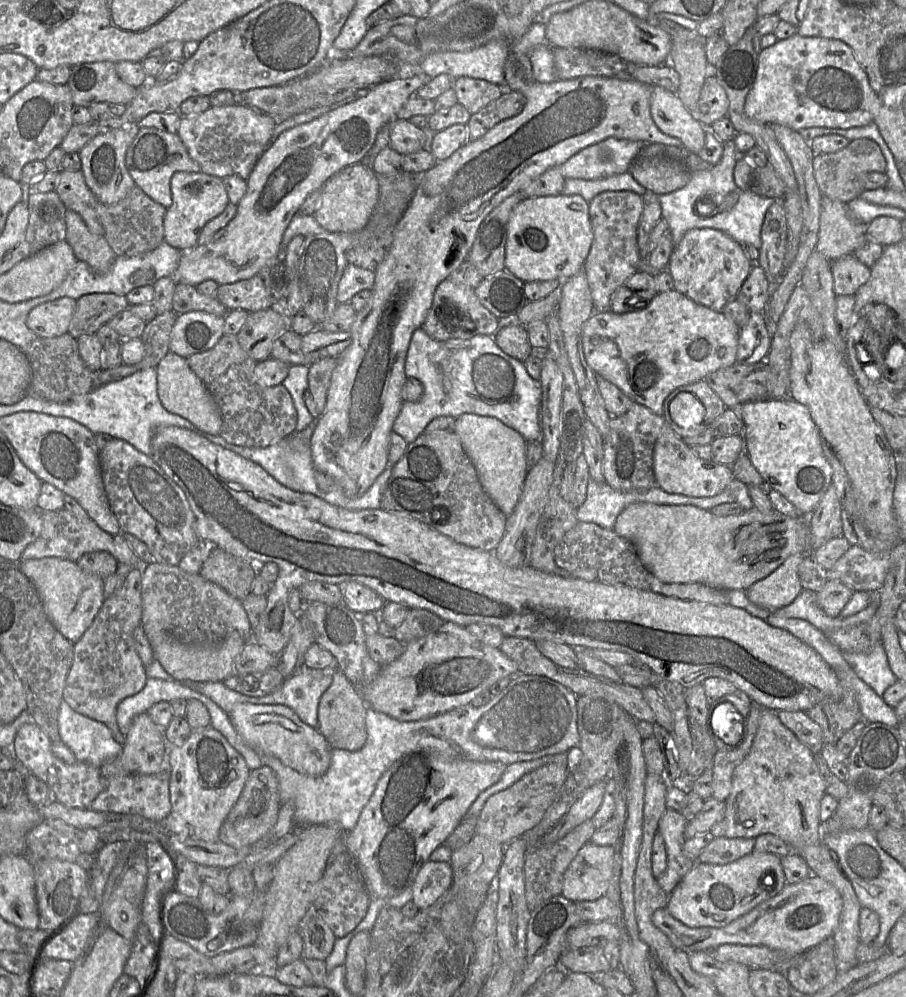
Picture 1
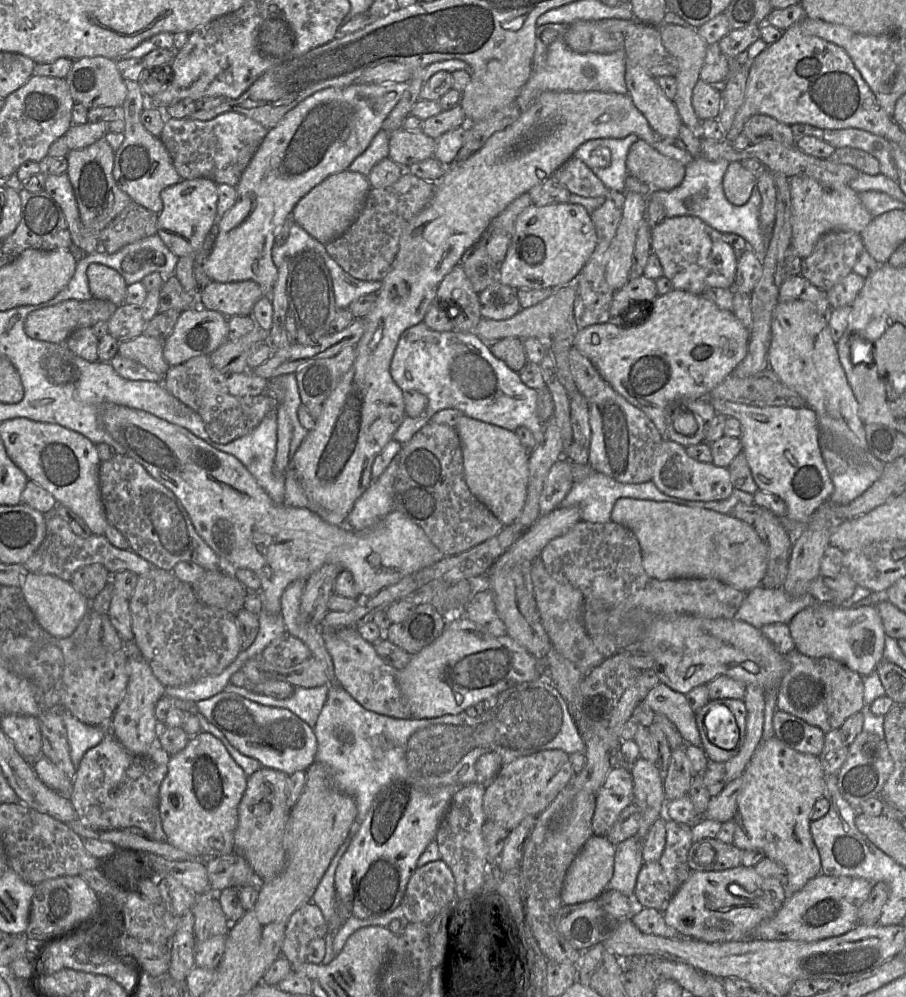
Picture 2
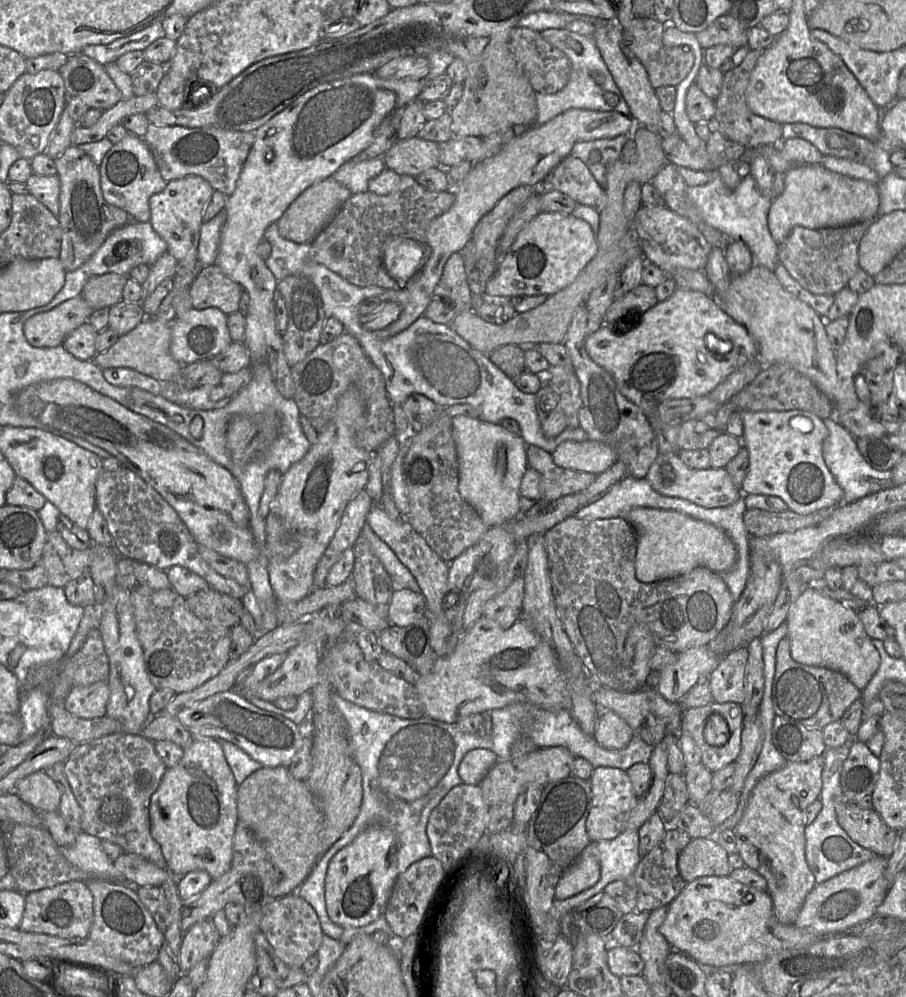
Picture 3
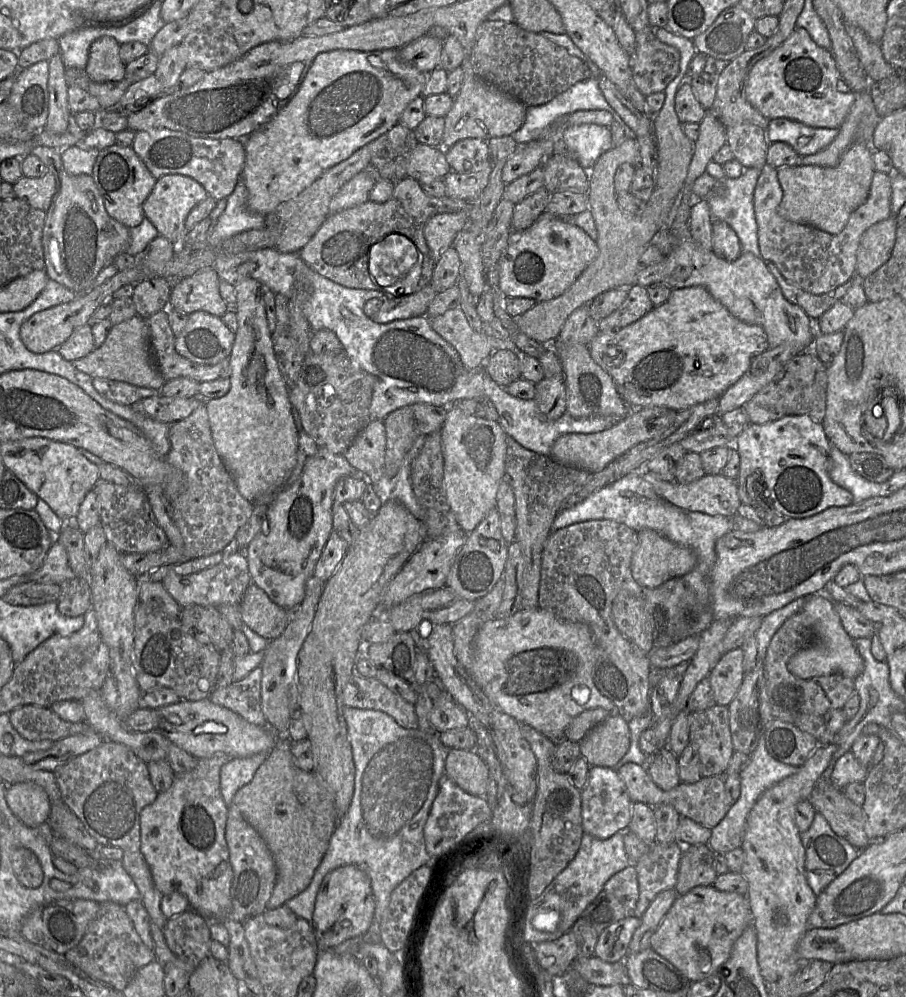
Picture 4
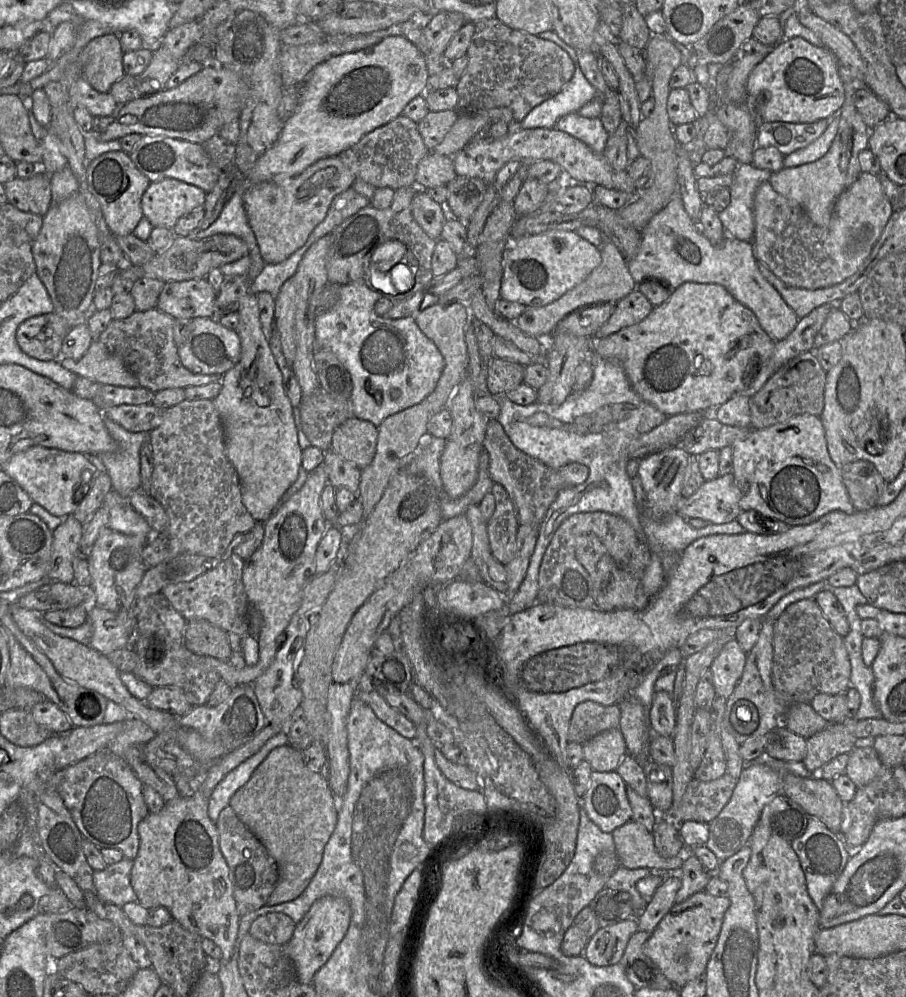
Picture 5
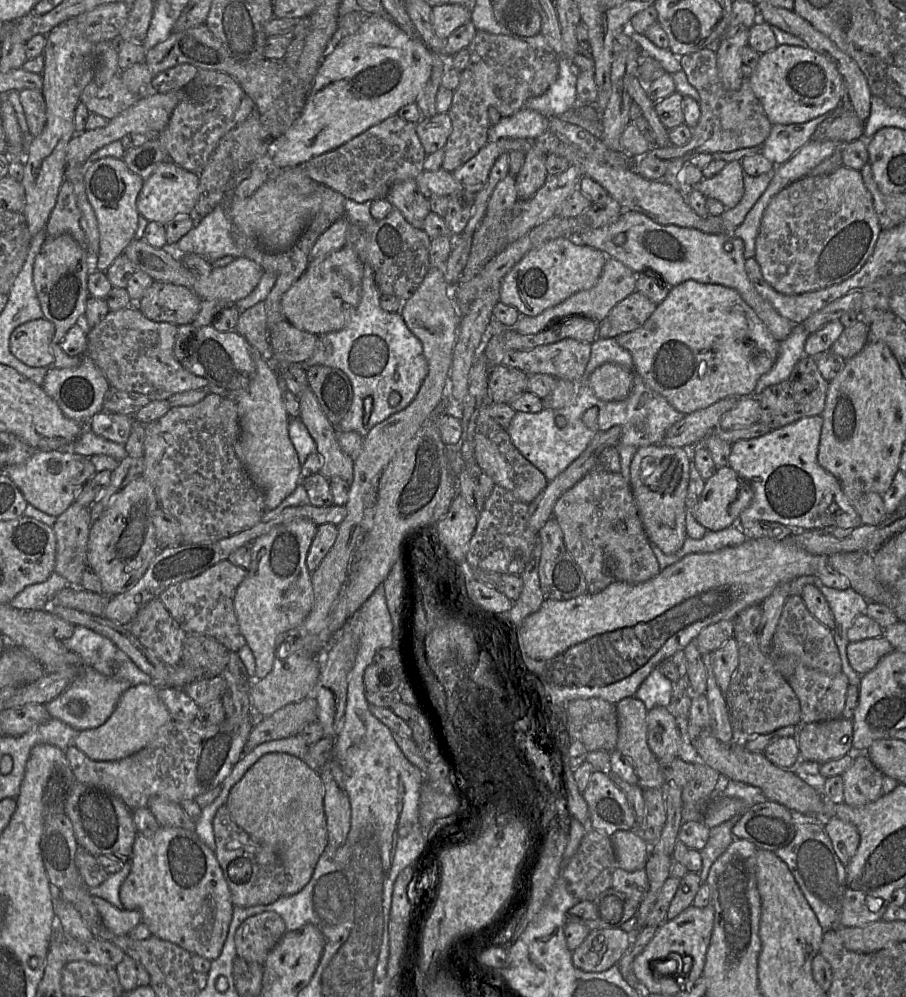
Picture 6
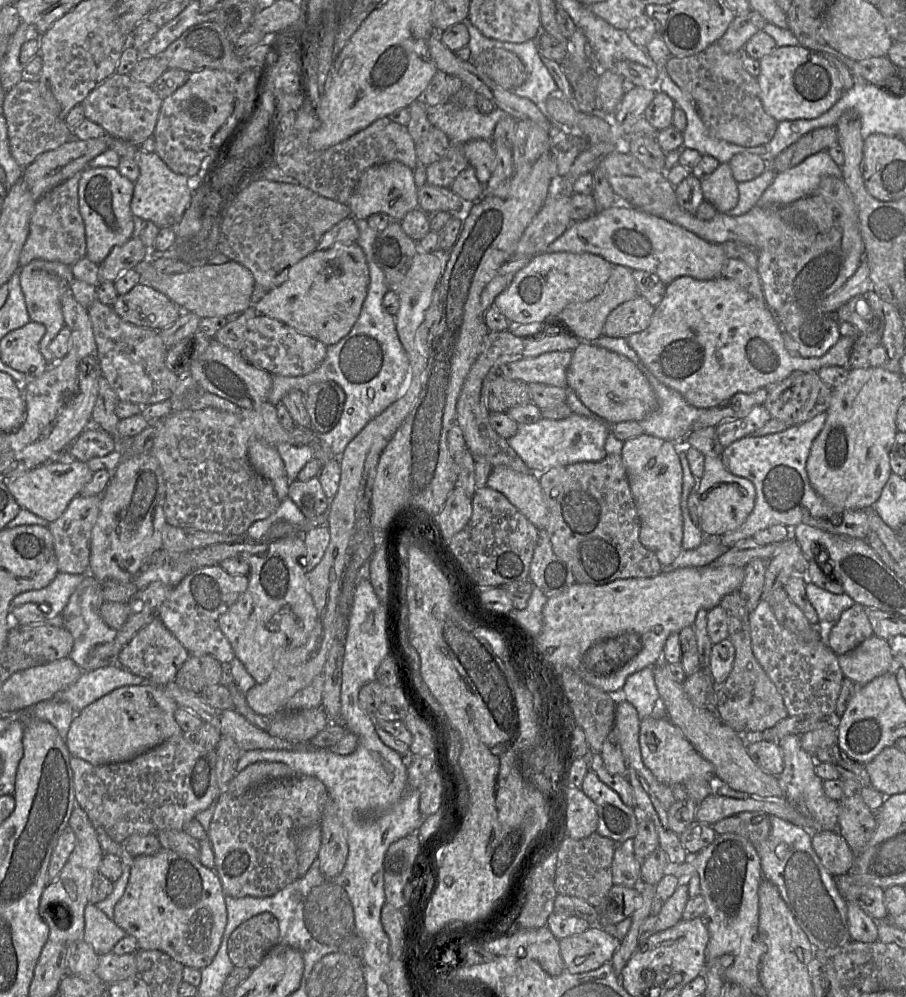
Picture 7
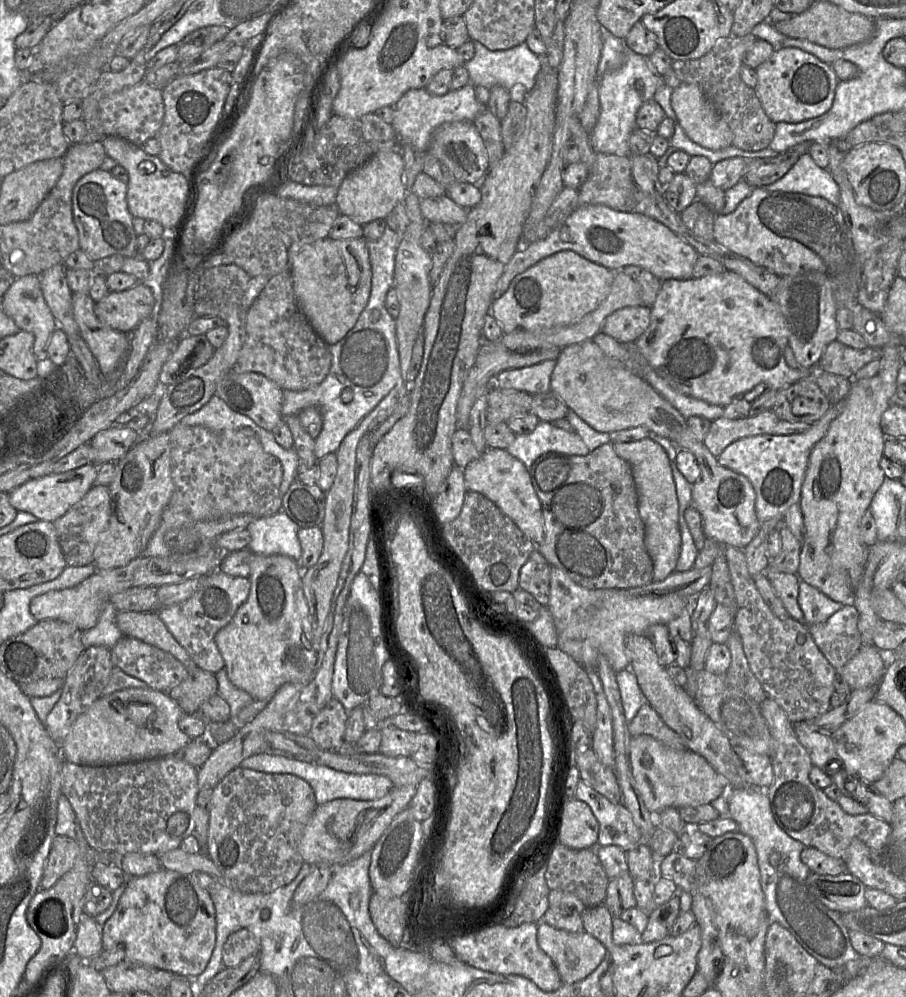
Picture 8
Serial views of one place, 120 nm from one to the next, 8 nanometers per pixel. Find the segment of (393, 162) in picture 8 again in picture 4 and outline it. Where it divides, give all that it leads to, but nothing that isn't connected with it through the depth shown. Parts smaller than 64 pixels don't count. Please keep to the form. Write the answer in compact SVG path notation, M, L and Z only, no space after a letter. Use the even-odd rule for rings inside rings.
M440 213L432 216L424 227L424 236L436 262L441 254L453 246L458 232L469 223L466 213Z

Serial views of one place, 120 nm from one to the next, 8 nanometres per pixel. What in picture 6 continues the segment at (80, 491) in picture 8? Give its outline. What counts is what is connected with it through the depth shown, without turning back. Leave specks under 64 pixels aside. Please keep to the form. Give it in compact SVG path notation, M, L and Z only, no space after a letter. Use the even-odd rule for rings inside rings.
M38 450L25 462L2 469L36 509L57 517L74 501L80 488L96 473L88 457L71 451Z

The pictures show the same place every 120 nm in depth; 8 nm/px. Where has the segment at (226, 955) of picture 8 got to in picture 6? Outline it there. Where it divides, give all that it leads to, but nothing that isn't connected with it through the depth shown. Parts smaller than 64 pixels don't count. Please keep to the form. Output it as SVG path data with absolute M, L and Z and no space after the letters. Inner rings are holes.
M275 912L247 918L235 933L236 954L246 961L263 964L286 932L283 919Z

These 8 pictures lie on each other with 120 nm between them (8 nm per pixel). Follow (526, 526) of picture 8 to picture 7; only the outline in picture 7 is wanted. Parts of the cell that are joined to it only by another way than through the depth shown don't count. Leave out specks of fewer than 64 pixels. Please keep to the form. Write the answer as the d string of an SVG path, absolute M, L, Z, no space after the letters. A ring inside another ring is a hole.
M496 466L492 468L486 486L503 494L538 530L543 530L547 528L548 515L538 474L524 474L506 466Z

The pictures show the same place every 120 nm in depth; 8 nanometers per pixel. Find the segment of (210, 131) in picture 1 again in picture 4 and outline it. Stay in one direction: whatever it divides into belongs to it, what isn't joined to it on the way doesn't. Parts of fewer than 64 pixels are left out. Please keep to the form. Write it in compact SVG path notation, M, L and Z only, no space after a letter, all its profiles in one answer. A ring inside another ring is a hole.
M167 128L136 132L132 147L156 179L173 174L191 177L217 201L232 194L246 159L244 139L196 138Z

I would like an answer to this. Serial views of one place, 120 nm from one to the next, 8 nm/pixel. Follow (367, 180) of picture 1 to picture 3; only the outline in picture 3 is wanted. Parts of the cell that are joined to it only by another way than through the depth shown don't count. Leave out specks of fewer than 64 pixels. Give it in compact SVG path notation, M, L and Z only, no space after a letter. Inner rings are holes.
M332 176L314 183L290 204L275 222L280 236L295 243L311 243L351 195L350 190Z

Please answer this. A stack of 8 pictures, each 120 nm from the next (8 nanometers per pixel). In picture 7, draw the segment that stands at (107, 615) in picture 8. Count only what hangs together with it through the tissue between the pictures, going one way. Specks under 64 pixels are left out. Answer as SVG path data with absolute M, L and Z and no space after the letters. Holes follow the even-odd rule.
M87 573L71 594L62 612L62 626L71 633L74 639L74 644L68 657L82 670L82 673L85 672L85 664L90 658L90 652L93 647L97 644L112 642L118 633L117 630L109 627L100 616L100 607L104 602L101 582L91 573Z

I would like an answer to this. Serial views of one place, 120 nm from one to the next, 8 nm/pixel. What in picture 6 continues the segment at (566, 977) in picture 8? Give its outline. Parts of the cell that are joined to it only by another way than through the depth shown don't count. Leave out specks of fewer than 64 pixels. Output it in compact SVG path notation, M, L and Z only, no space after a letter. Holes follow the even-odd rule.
M620 927L593 930L572 951L572 962L585 972L603 972L618 963L630 942L631 935Z

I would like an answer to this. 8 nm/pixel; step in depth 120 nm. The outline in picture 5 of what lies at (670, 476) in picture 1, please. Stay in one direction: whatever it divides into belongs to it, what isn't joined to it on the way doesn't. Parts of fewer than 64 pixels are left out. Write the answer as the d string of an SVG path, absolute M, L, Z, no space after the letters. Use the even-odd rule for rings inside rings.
M728 473L704 483L689 497L678 502L678 512L686 518L699 518L707 523L722 524L735 520L741 512L740 488Z

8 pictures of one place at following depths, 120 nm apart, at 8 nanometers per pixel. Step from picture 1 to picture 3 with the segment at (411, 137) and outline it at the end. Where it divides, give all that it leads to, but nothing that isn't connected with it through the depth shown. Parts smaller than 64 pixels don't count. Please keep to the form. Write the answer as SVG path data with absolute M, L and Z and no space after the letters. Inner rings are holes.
M418 136L399 139L383 158L385 168L401 176L416 177L429 168L440 166L440 145Z

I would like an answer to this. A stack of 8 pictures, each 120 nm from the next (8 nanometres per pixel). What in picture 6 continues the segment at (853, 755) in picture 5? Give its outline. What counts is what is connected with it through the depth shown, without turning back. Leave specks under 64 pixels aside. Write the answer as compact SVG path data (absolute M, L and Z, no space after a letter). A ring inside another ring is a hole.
M860 754L842 774L843 803L852 807L864 806L882 795L884 774L872 763L867 754Z

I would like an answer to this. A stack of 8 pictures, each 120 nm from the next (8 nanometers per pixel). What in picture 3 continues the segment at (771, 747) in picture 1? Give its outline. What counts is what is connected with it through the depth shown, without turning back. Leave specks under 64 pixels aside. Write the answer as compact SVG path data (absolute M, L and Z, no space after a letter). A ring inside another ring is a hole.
M815 756L806 762L788 762L780 769L762 777L754 786L748 798L741 820L734 832L738 853L744 866L757 871L766 882L773 912L776 919L783 924L793 924L808 893L816 885L805 855L805 810L819 798L822 788L823 756Z

